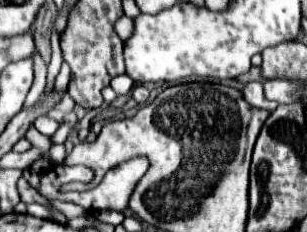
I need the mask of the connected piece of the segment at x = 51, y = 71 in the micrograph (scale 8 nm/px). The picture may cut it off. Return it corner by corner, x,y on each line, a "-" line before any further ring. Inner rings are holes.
53,28
51,31
51,49
52,55
48,65
47,85
43,95
45,95
45,93
49,93
49,91
53,89
55,79
60,71
63,62
62,52
59,44
59,33
55,28

